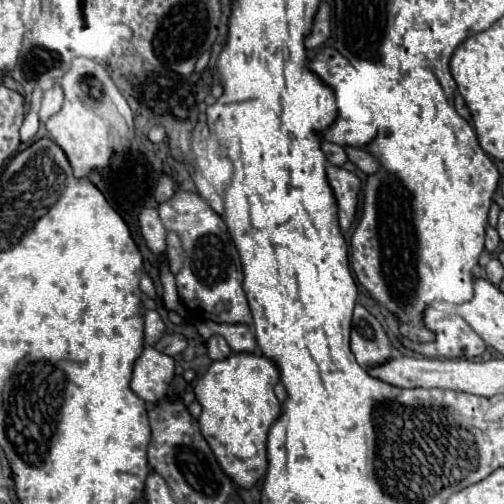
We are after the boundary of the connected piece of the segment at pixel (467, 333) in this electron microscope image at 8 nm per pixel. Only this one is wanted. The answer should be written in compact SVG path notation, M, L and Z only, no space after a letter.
M427 308L425 326L433 330L437 336L427 344L413 344L403 340L403 344L423 356L433 358L475 358L485 352L485 342L461 316L451 312L441 312L435 308Z

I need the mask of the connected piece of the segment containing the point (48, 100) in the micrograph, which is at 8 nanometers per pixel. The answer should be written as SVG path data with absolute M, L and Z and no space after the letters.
M53 84L45 94L43 94L43 102L41 102L41 110L39 110L39 120L47 122L49 116L57 114L61 110L63 104L63 90L59 84Z

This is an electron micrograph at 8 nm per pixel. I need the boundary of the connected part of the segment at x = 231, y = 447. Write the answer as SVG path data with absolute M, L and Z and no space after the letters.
M231 354L225 360L213 362L195 384L195 396L203 406L199 416L201 434L211 446L221 470L239 488L255 486L267 472L267 432L281 412L281 404L273 394L277 382L279 372L265 356Z

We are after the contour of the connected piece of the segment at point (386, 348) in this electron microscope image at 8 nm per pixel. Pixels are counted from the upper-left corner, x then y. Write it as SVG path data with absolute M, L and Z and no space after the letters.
M361 304L355 306L351 326L351 352L363 368L383 364L391 356L391 342L375 316Z

